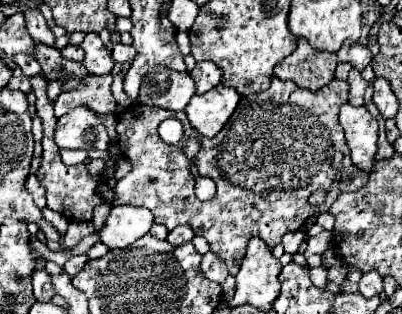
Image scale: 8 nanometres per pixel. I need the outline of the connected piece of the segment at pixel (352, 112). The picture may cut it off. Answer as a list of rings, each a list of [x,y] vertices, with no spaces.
[[[349,103],[341,105],[339,123],[345,131],[347,145],[351,149],[351,159],[359,169],[371,171],[377,153],[377,137],[379,137],[379,123],[367,107],[353,107]]]

